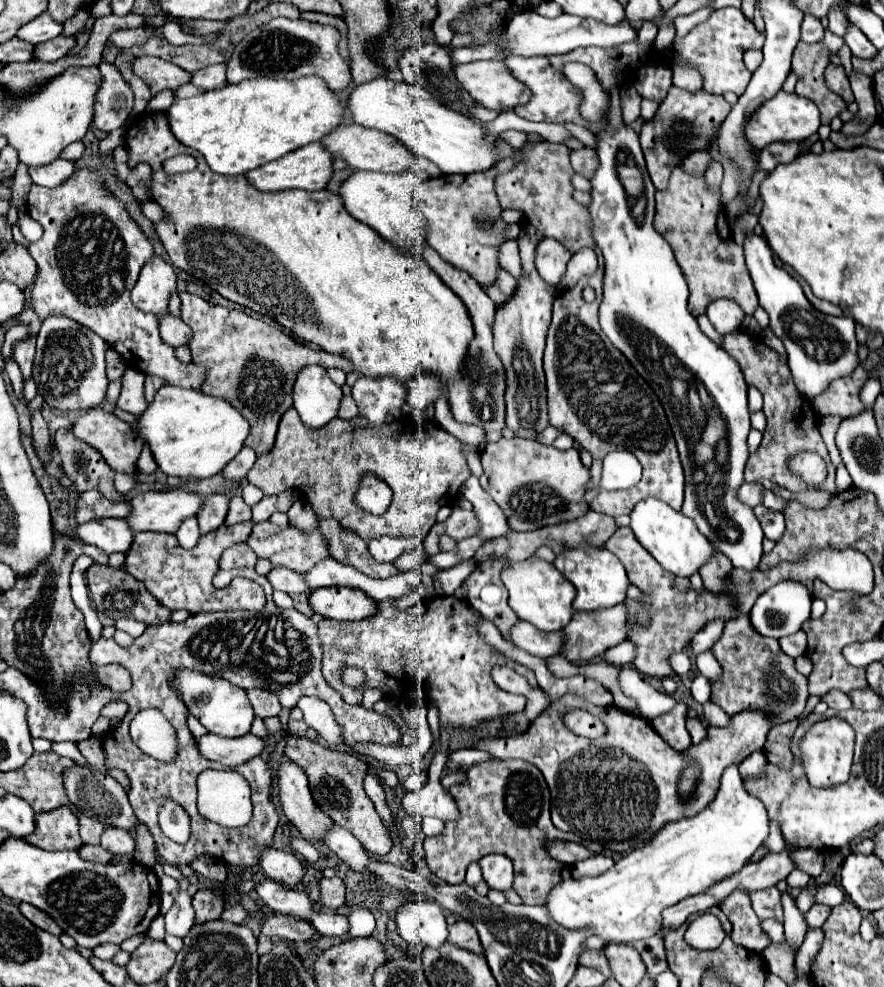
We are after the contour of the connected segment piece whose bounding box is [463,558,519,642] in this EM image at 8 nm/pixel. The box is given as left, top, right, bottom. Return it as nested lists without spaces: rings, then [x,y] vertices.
[[[485,560],[481,562],[469,578],[463,582],[467,590],[467,602],[481,612],[485,620],[497,626],[503,640],[511,642],[511,628],[519,622],[519,616],[507,604],[507,588],[501,582],[501,572],[505,568],[505,560]]]

